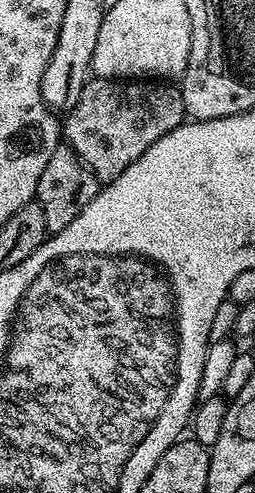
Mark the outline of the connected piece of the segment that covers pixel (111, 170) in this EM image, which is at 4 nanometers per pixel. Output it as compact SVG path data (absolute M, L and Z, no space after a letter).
M93 77L85 82L73 109L63 121L63 137L75 150L98 182L114 181L139 155L163 135L179 128L186 120L181 90L173 83L154 83L149 79L110 79Z

